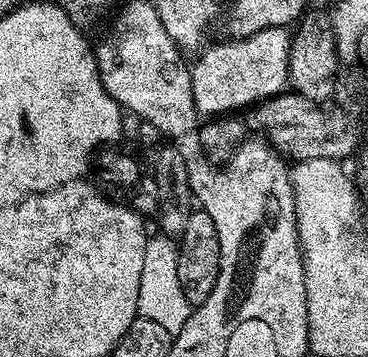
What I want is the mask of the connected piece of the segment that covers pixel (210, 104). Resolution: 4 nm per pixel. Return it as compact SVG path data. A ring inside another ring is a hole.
M286 28L262 29L252 37L227 39L224 45L204 48L190 66L196 114L207 119L231 115L284 92L288 88L287 63L292 40L292 34Z

